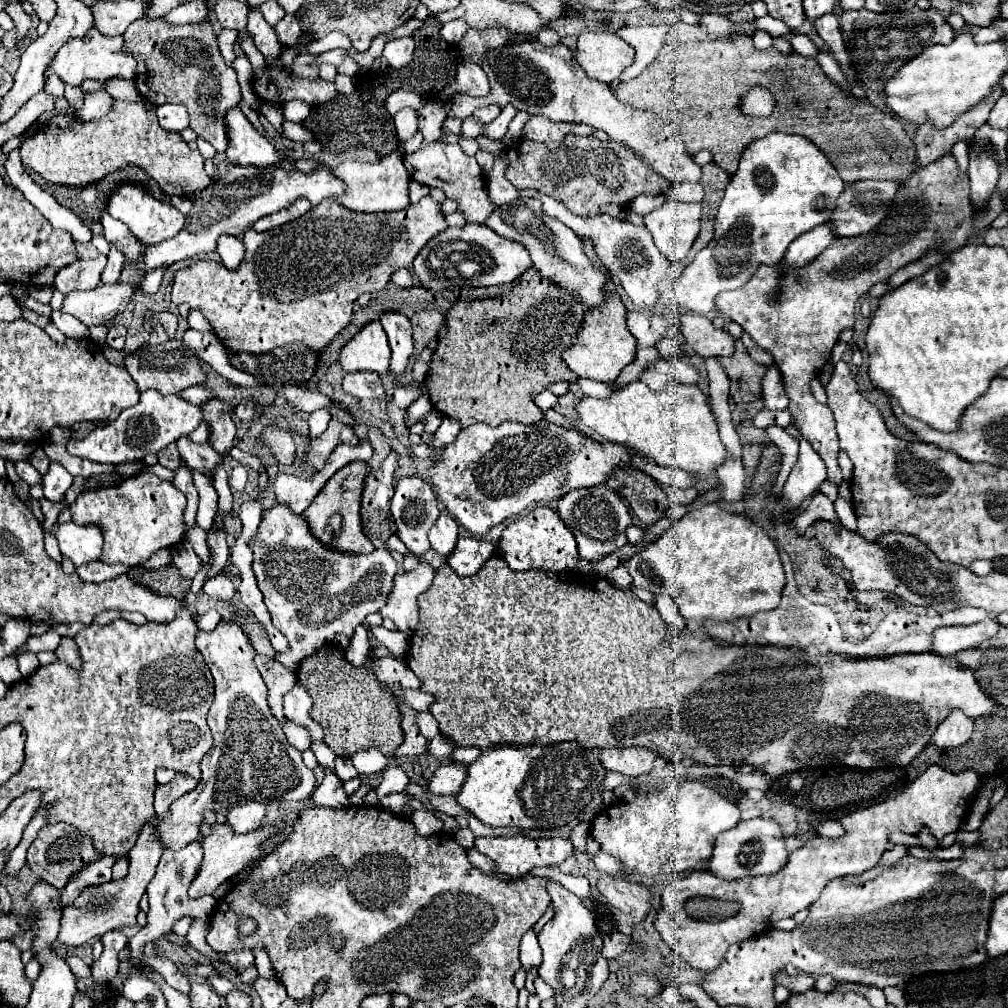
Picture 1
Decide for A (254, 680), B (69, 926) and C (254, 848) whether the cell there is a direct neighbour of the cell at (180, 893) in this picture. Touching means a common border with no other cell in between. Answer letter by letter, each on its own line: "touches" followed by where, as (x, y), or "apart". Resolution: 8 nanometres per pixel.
A: touches (182, 847)
B: touches (155, 871)
C: touches (197, 875)

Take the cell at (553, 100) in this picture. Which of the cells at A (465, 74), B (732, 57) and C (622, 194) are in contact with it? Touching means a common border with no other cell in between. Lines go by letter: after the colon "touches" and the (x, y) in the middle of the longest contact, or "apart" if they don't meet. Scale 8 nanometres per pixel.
A: touches (476, 96)
B: touches (655, 114)
C: touches (643, 159)

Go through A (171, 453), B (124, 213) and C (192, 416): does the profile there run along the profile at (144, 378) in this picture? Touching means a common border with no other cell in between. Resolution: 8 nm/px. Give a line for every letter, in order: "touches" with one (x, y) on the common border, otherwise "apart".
A: apart
B: apart
C: touches (159, 392)

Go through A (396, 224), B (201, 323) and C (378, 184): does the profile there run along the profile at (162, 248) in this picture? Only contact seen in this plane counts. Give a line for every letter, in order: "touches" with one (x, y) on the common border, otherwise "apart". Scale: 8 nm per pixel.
A: touches (323, 201)
B: apart
C: touches (342, 180)

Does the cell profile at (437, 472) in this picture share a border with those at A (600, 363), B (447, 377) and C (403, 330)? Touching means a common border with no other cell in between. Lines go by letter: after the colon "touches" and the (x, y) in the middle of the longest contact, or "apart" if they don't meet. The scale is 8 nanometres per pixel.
A: apart
B: touches (504, 422)
C: apart

